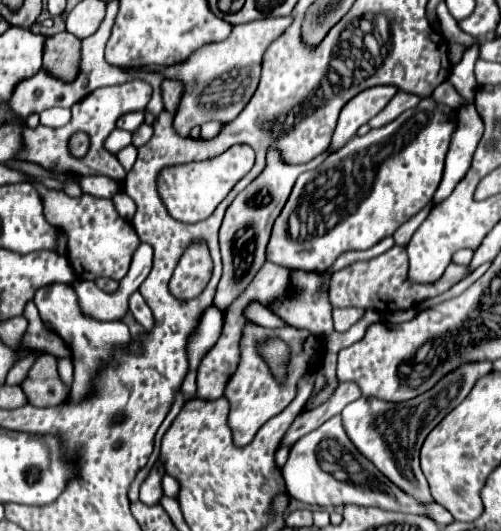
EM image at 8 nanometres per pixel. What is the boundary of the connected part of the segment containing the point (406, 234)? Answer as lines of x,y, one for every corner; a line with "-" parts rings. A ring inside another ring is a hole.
429,202
423,210
419,210
413,218
409,218
405,224
401,224
401,226
395,230
393,240
395,240
397,246
405,246
405,244
409,242
409,238
413,236
413,232
415,232
415,230
419,228
419,224
427,218
427,214
429,214
429,206
431,206
431,202

